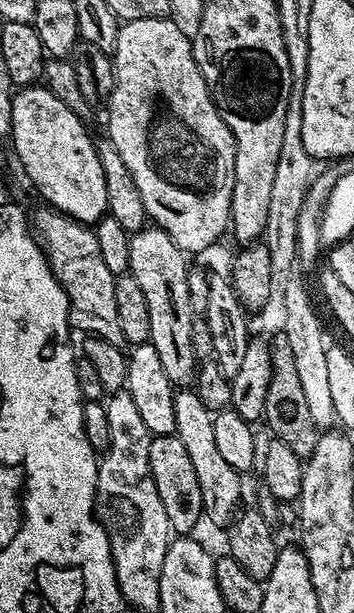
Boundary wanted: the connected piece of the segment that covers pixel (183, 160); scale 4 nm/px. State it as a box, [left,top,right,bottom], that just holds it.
[108,18,236,252]

